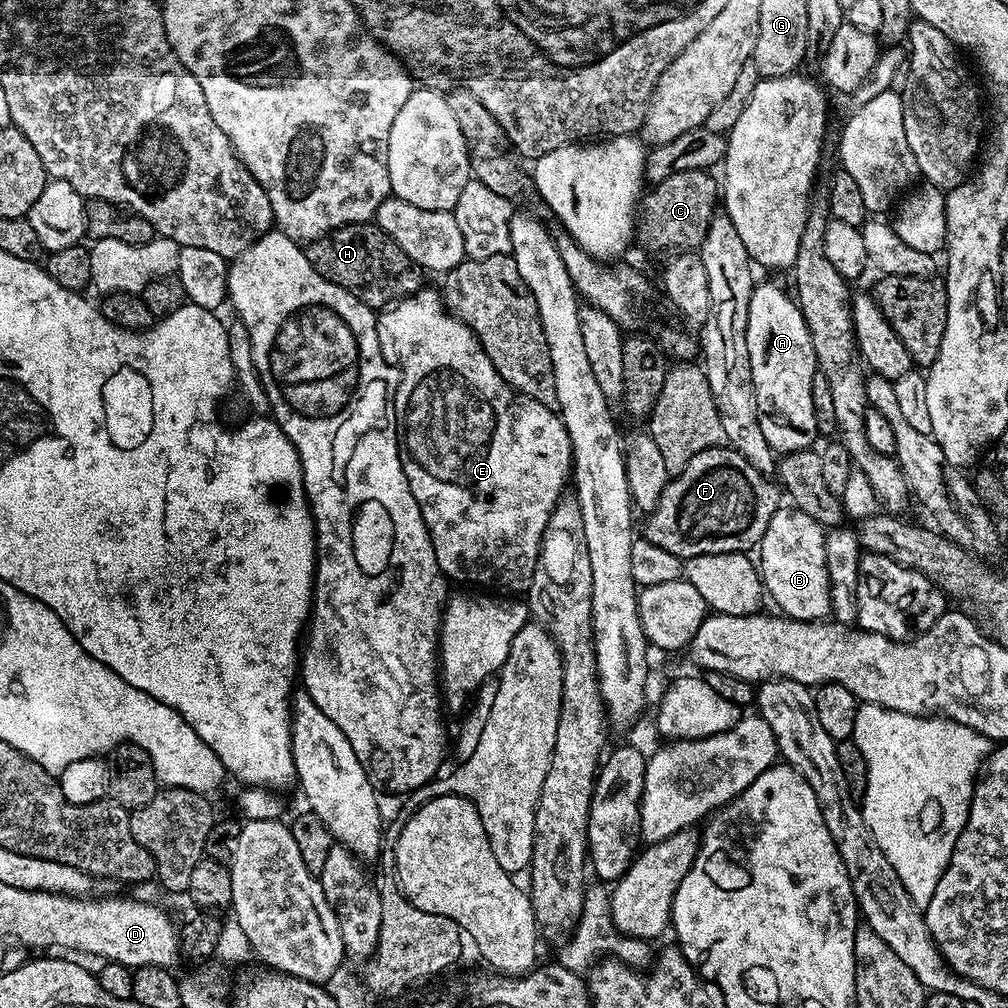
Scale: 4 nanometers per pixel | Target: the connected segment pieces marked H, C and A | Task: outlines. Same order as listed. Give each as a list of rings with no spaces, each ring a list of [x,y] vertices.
[[[375,222],[335,228],[311,241],[306,251],[310,266],[322,278],[334,282],[334,286],[342,286],[342,290],[354,294],[354,298],[373,310],[383,310],[405,296],[413,296],[422,287],[421,269]]]
[[[692,169],[672,174],[653,185],[642,200],[642,217],[637,221],[634,233],[637,245],[650,252],[670,248],[682,252],[697,251],[718,208],[720,186],[710,175],[709,171]]]
[[[757,283],[753,287],[746,326],[746,350],[750,354],[756,414],[773,453],[811,449],[815,445],[812,443],[818,440],[811,393],[814,374],[818,370],[814,342],[799,304],[776,284]]]

